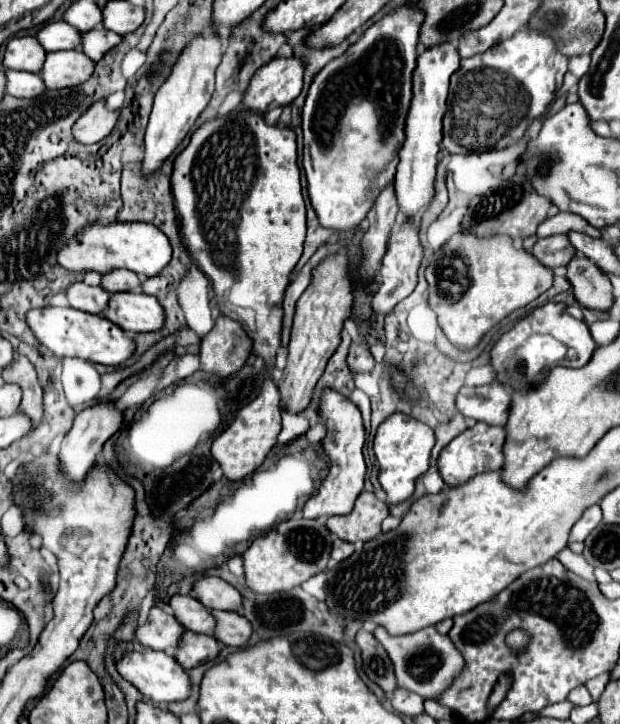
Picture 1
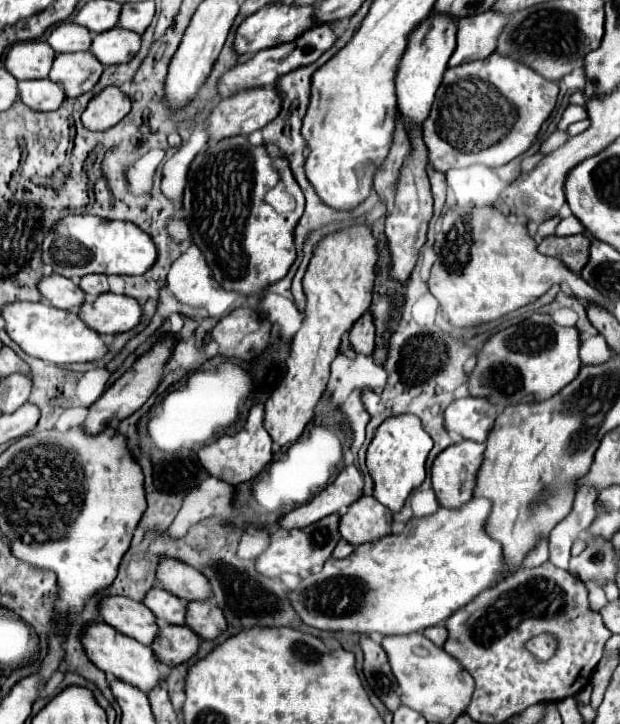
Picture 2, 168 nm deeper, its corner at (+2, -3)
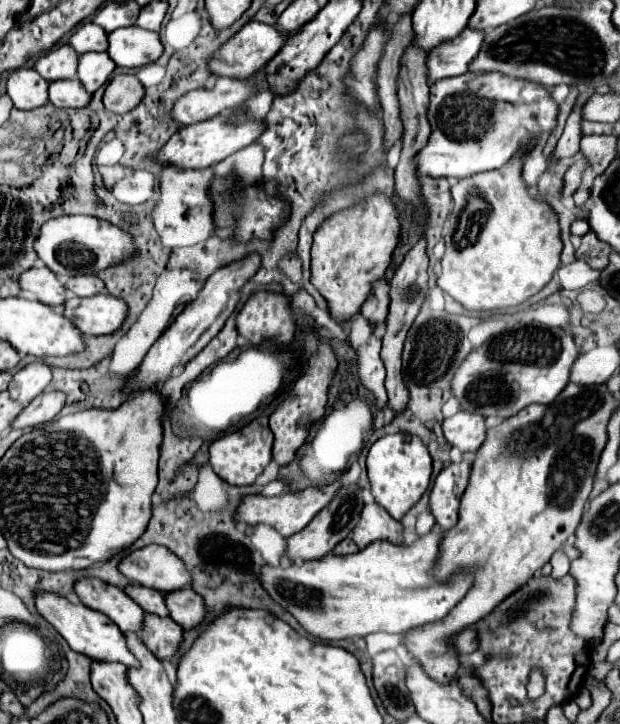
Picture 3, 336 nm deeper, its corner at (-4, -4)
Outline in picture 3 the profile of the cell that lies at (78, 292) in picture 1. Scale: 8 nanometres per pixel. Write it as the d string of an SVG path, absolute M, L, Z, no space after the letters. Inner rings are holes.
M31 268L27 272L21 274L19 284L25 292L31 292L33 296L20 295L9 298L27 298L27 300L39 300L43 304L49 306L61 306L67 300L67 292L65 292L65 284L61 284L61 280L57 276L53 276L53 272L49 272L49 268Z

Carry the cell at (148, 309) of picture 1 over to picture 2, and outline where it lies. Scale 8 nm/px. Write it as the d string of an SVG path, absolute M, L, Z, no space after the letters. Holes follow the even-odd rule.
M103 293L95 301L85 299L79 309L79 319L99 335L115 335L133 329L141 319L141 307L127 295Z

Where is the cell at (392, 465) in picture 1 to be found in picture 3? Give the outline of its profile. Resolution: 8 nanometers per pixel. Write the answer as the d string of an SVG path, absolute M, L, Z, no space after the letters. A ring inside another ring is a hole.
M407 432L387 434L373 442L367 454L367 472L371 480L371 492L379 506L383 506L393 518L401 520L403 514L427 492L431 482L431 456L423 440L409 436Z

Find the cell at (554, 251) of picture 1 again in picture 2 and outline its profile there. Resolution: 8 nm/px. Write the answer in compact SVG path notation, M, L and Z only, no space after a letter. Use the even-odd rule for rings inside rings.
M577 233L569 237L559 237L559 235L543 237L537 249L543 255L563 261L571 271L579 273L589 261L589 247L591 247L591 237L587 237L585 233Z

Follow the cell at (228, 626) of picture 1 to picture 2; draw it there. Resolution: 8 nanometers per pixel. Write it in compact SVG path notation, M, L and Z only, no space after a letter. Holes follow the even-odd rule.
M209 599L187 603L187 627L191 627L201 639L215 639L225 629L223 611Z

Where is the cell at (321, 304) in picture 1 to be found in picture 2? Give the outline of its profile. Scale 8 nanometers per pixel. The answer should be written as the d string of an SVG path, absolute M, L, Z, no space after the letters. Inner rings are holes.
M369 225L341 229L325 235L317 243L303 277L303 291L307 297L305 321L293 337L291 355L287 359L287 375L265 403L265 429L273 443L281 447L295 443L313 419L315 405L327 387L329 367L339 353L343 335L371 305L377 261L377 239L373 237Z

